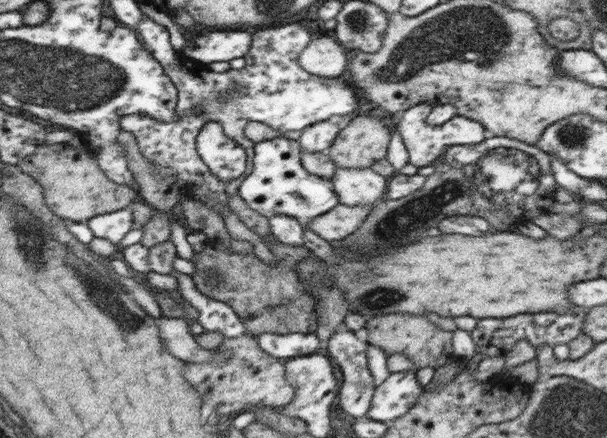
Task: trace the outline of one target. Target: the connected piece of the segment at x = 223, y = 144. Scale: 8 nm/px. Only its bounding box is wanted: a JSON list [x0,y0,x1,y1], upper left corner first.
[195,121,246,181]

